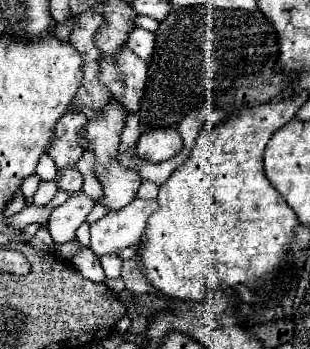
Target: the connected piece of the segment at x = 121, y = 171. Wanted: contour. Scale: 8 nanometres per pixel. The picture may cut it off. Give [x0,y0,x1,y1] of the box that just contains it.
[81,99,141,211]

